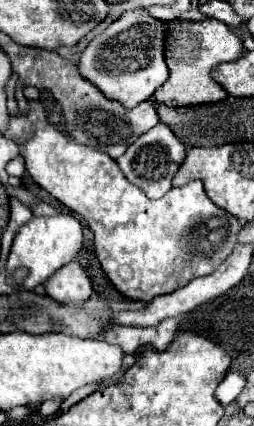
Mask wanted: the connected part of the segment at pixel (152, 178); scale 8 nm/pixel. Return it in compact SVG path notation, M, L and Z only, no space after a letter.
M158 123L148 133L140 135L128 147L128 151L122 157L116 159L116 163L118 163L120 171L124 173L124 177L130 183L134 183L136 187L140 187L146 197L160 199L160 197L166 195L168 189L172 189L170 181L172 181L174 173L178 171L178 167L182 165L184 157L186 157L186 147L180 143L180 139L164 123Z

